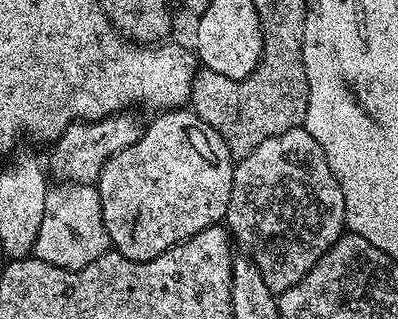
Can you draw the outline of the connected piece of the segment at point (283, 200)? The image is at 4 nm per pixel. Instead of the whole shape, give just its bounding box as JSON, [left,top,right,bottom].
[224,126,346,293]

